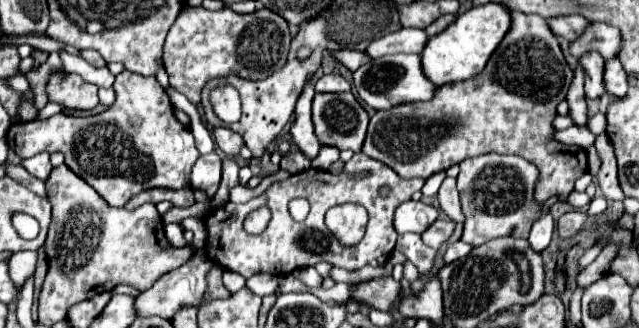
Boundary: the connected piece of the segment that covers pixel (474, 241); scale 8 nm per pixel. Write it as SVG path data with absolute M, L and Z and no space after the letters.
M486 153L486 155L476 155L476 157L470 157L470 159L464 159L460 163L460 175L458 175L458 193L460 193L462 213L466 215L464 231L462 231L460 241L476 247L476 245L482 245L490 239L506 237L506 235L528 237L532 223L540 215L540 205L534 201L536 179L538 179L538 169L522 157Z

